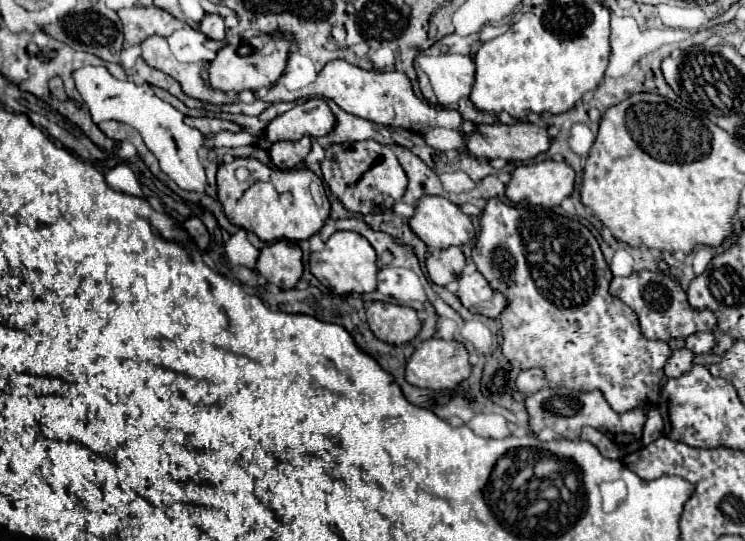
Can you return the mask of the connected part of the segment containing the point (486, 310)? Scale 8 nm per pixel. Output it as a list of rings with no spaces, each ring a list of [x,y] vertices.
[[[480,272],[462,274],[458,278],[456,296],[472,314],[488,318],[498,318],[502,308],[506,306],[506,298],[500,292],[494,292]]]

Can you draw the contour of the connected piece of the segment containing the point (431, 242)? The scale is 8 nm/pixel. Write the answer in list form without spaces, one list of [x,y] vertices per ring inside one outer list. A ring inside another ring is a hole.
[[[424,196],[424,200],[418,200],[410,228],[428,248],[462,246],[476,234],[470,216],[442,196]]]

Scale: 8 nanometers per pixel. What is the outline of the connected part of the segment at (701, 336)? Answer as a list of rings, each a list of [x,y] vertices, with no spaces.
[[[698,332],[688,336],[686,348],[690,348],[694,354],[714,354],[716,338],[712,332]]]

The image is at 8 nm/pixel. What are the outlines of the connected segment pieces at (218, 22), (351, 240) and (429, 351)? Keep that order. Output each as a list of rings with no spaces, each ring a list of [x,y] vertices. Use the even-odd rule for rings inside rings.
[[[206,14],[200,22],[200,30],[212,40],[224,40],[224,20],[220,14]]]
[[[334,232],[324,244],[322,252],[312,252],[308,258],[310,272],[334,294],[368,294],[376,290],[376,252],[358,232]]]
[[[430,338],[418,344],[418,348],[414,350],[414,354],[408,358],[406,364],[406,382],[410,382],[412,386],[418,388],[426,388],[426,390],[450,390],[454,386],[458,386],[462,380],[466,380],[470,376],[470,362],[468,362],[468,352],[462,344],[458,342],[446,342],[446,340],[438,340],[438,338]]]

